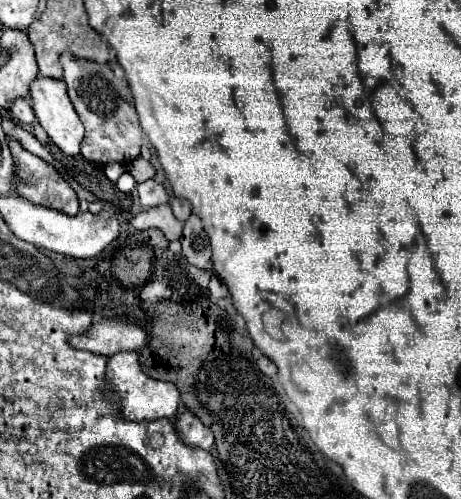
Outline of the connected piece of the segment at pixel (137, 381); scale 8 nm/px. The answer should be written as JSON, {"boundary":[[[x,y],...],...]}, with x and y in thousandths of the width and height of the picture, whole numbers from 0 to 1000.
{"boundary":[[[262,703],[245,715],[236,715],[236,752],[245,780],[262,792],[262,832],[271,840],[297,840],[297,844],[332,844],[349,836],[375,840],[384,832],[393,788],[380,768],[354,768],[341,760],[328,760],[315,752],[302,735],[302,707],[297,703]]]}

